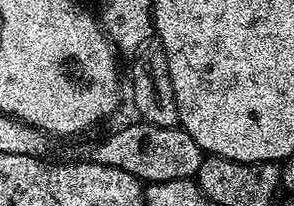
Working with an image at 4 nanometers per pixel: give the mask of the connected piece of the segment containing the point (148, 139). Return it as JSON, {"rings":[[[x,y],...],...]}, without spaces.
{"rings":[[[134,123],[117,129],[108,140],[99,140],[92,148],[87,144],[79,144],[76,148],[69,149],[66,159],[71,162],[90,160],[92,164],[113,166],[117,170],[125,170],[125,174],[133,174],[144,185],[198,177],[205,153],[182,127]]]}

